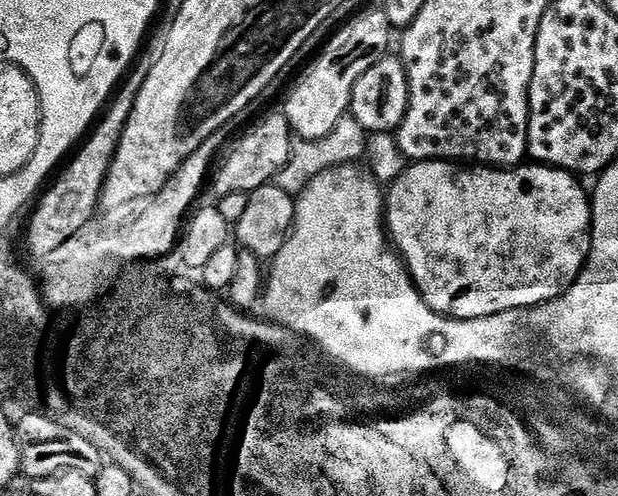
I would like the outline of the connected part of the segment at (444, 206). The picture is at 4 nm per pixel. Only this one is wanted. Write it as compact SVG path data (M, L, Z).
M425 159L422 161L412 162L407 165L395 183L390 184L385 191L385 230L389 236L390 242L393 244L394 250L401 256L407 272L411 275L411 280L415 282L415 288L421 293L421 297L425 301L425 305L429 305L429 309L433 309L438 315L445 315L449 319L488 319L497 313L505 313L506 311L522 312L522 307L539 307L550 304L552 299L558 299L583 271L583 262L587 260L587 248L589 246L589 236L591 234L591 205L589 202L588 192L583 192L583 187L578 178L570 171L561 171L558 167L549 167L546 165L520 165L517 167L488 167L486 165L460 165L455 161L444 161L442 159Z

